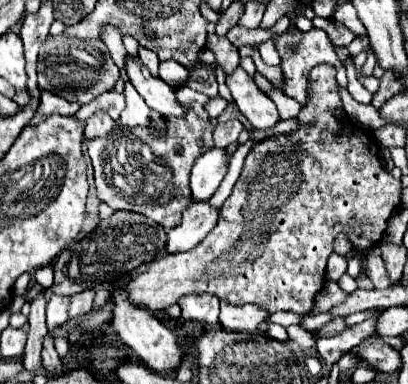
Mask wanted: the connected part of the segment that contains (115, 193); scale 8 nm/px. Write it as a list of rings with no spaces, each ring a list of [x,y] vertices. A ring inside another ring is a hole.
[[[188,87],[178,89],[176,97],[182,105],[188,107],[188,113],[184,117],[166,117],[166,137],[156,139],[154,133],[150,133],[150,129],[146,127],[126,129],[116,123],[116,135],[112,135],[110,139],[88,141],[88,155],[94,165],[98,199],[108,203],[112,209],[134,211],[154,219],[160,225],[164,225],[162,215],[170,211],[170,227],[180,225],[180,213],[192,203],[192,191],[188,189],[192,165],[196,163],[200,153],[206,153],[214,147],[214,125],[210,123],[210,117],[204,111],[204,105],[210,97]],[[138,141],[152,149],[152,153],[156,155],[154,161],[142,159],[142,163],[138,163]]]

